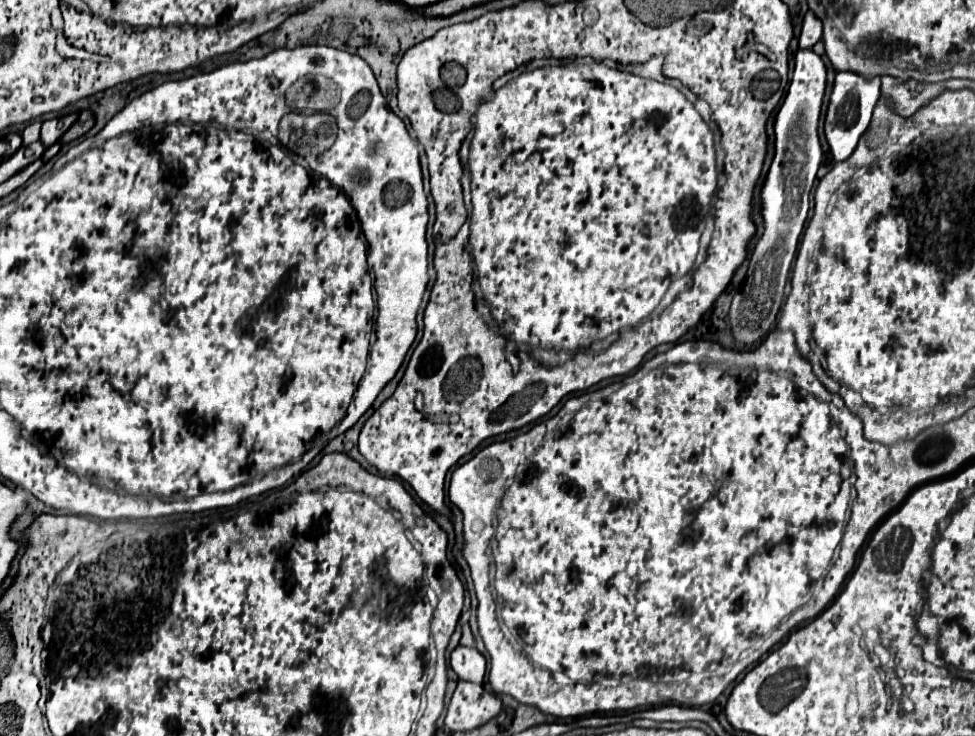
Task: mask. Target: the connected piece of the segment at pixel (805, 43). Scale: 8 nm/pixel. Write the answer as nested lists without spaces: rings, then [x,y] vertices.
[[[808,12],[802,24],[800,48],[812,48],[822,38],[822,22],[814,12]]]

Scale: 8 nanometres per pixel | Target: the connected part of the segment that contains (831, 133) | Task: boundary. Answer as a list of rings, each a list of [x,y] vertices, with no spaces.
[[[850,70],[836,74],[834,90],[830,96],[830,106],[828,106],[826,122],[824,122],[826,140],[830,144],[834,160],[846,160],[858,146],[860,136],[866,132],[870,118],[872,118],[872,110],[874,110],[876,102],[880,100],[880,78],[882,76],[866,78],[858,72],[850,72]]]

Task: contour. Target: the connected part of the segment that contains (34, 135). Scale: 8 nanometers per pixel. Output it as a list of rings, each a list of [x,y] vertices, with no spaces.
[[[32,122],[22,132],[22,146],[30,146],[40,138],[40,122]]]

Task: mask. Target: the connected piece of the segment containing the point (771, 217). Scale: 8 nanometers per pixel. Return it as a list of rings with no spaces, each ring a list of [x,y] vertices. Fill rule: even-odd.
[[[798,50],[794,78],[774,122],[776,150],[770,172],[766,176],[766,184],[762,188],[764,234],[750,256],[746,280],[742,288],[736,292],[730,306],[732,336],[736,344],[742,348],[758,344],[774,328],[778,314],[782,310],[784,286],[808,216],[810,190],[814,186],[822,162],[818,122],[820,122],[824,92],[826,92],[826,66],[822,58],[814,50]]]

